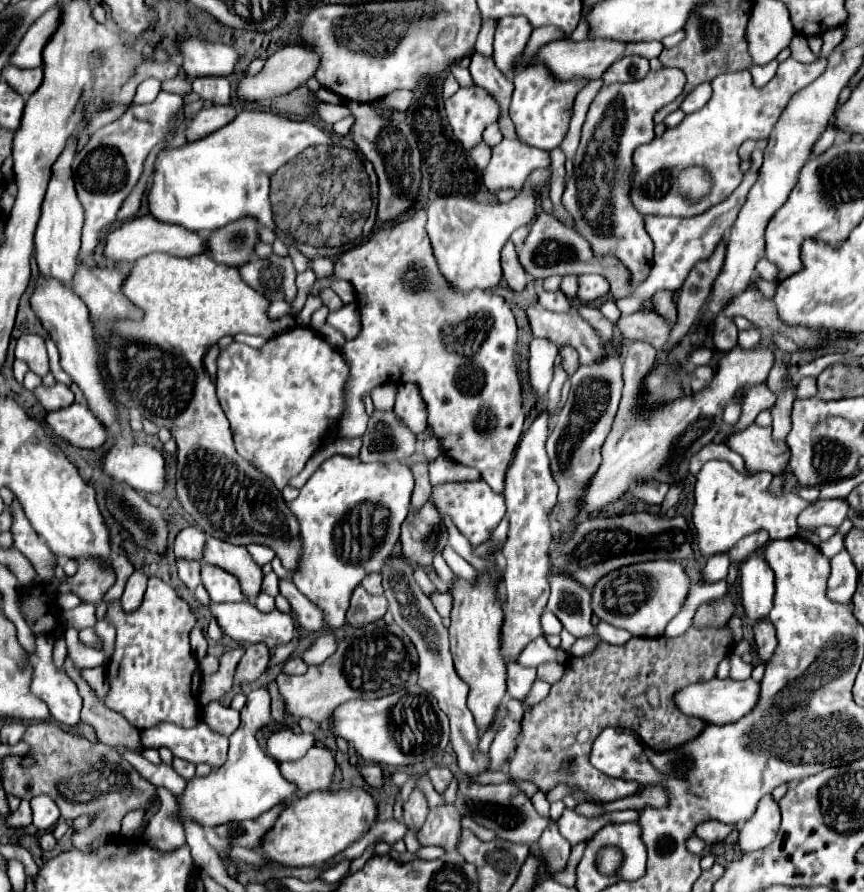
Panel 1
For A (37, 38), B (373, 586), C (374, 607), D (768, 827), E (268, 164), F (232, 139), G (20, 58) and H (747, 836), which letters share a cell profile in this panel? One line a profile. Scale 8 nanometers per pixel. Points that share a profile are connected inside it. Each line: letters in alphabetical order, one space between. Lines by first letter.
A G
B
C
D H
E F

